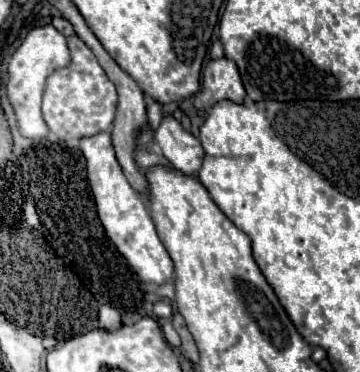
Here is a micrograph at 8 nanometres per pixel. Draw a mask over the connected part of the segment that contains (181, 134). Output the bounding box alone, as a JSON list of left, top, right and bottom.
[154,114,204,174]

